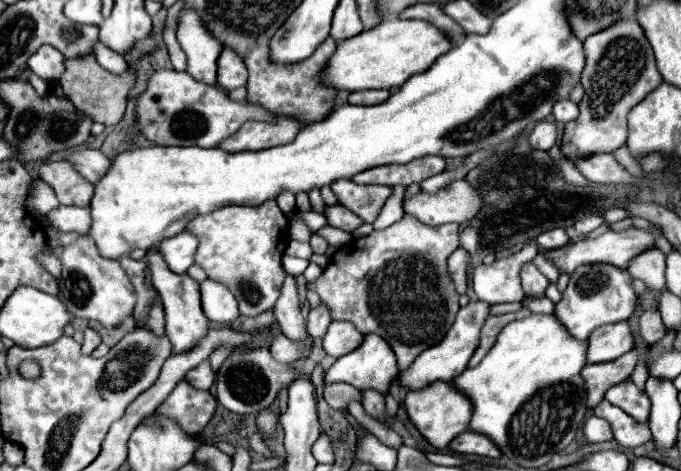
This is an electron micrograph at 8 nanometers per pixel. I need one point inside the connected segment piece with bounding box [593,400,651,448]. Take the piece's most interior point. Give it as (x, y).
(626, 431)

